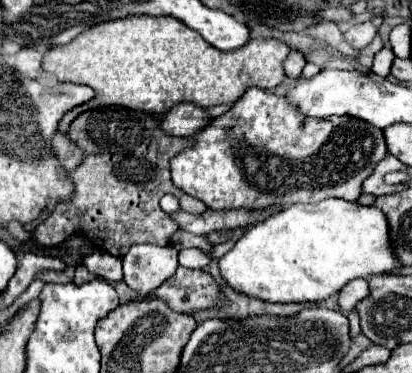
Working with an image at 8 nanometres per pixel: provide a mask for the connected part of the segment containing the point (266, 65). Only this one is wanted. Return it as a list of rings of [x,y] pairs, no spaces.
[[[129,16],[97,24],[69,44],[53,46],[43,58],[43,68],[59,82],[85,84],[95,90],[93,100],[63,116],[59,130],[67,132],[77,114],[99,106],[127,106],[147,114],[165,114],[179,102],[193,102],[203,108],[233,104],[251,86],[277,88],[287,78],[283,62],[289,52],[287,44],[273,38],[249,40],[243,48],[219,52],[173,16]]]

